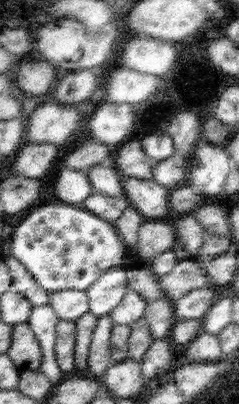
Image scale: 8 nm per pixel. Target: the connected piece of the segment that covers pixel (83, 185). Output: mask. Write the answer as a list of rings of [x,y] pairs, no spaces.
[[[61,165],[55,179],[55,193],[61,201],[81,206],[81,201],[92,194],[89,178],[77,170]]]

